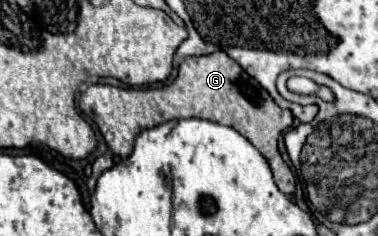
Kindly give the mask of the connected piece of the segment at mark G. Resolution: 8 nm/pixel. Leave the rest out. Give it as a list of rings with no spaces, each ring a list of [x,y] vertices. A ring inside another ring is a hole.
[[[215,51],[203,57],[187,57],[179,65],[179,75],[171,85],[159,89],[121,89],[111,85],[91,85],[79,99],[79,109],[87,115],[101,131],[107,147],[117,157],[129,157],[133,151],[133,141],[143,129],[157,127],[171,119],[209,119],[221,125],[229,125],[249,139],[259,153],[267,159],[277,187],[291,195],[295,191],[295,177],[291,169],[283,163],[277,149],[279,135],[293,125],[293,115],[281,109],[271,95],[223,51]]]

